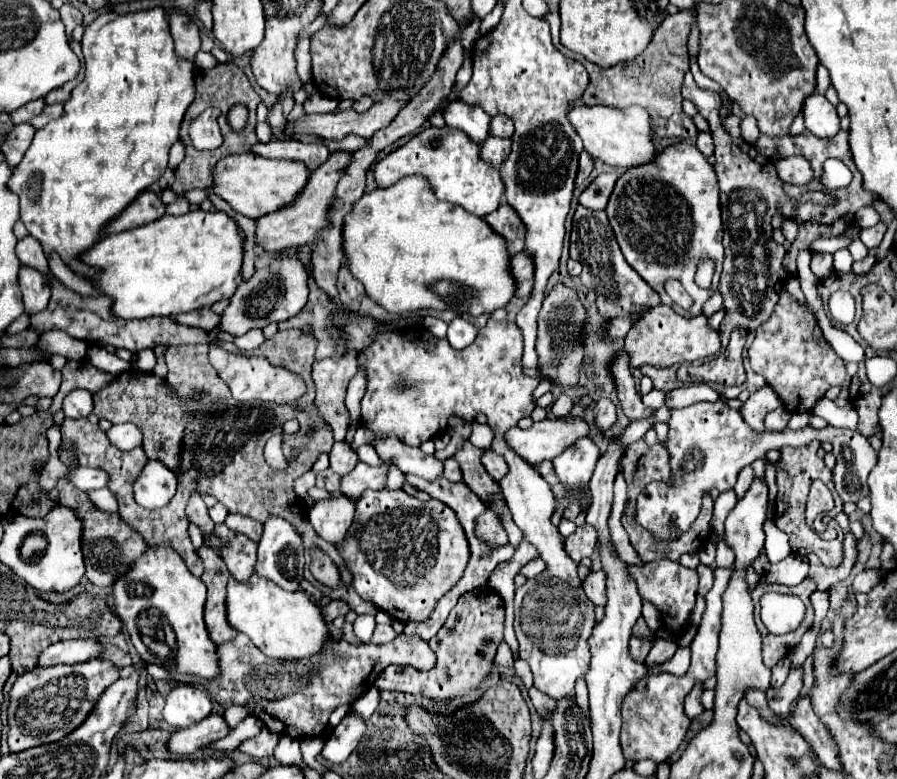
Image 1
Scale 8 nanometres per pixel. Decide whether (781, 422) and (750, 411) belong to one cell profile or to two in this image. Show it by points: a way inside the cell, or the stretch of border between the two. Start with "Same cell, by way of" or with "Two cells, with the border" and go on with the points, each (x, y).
Two cells, with the border (766, 430), (766, 427), (764, 426), (764, 418), (771, 411), (777, 410), (779, 407), (782, 406)

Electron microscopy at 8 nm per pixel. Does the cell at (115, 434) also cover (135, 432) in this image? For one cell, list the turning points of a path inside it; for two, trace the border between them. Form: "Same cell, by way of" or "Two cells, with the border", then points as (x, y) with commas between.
Same cell, by way of (125, 439)

